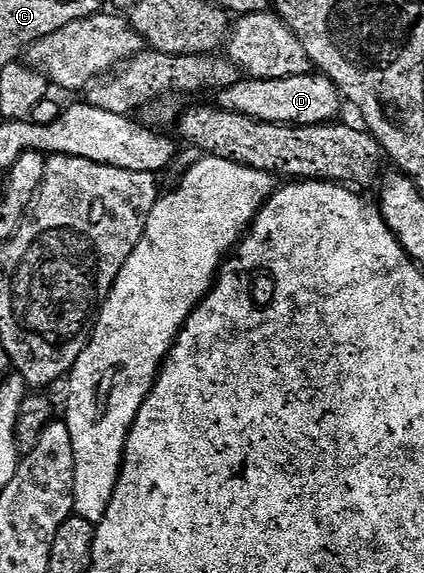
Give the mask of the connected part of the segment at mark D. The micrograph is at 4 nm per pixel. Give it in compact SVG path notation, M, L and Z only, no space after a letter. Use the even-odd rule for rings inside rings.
M311 72L304 76L284 76L283 78L252 78L244 76L239 82L216 94L216 104L221 110L236 112L240 116L252 116L252 120L260 120L268 124L284 124L285 126L325 126L333 123L334 118L344 107L342 93L338 85L321 72Z

